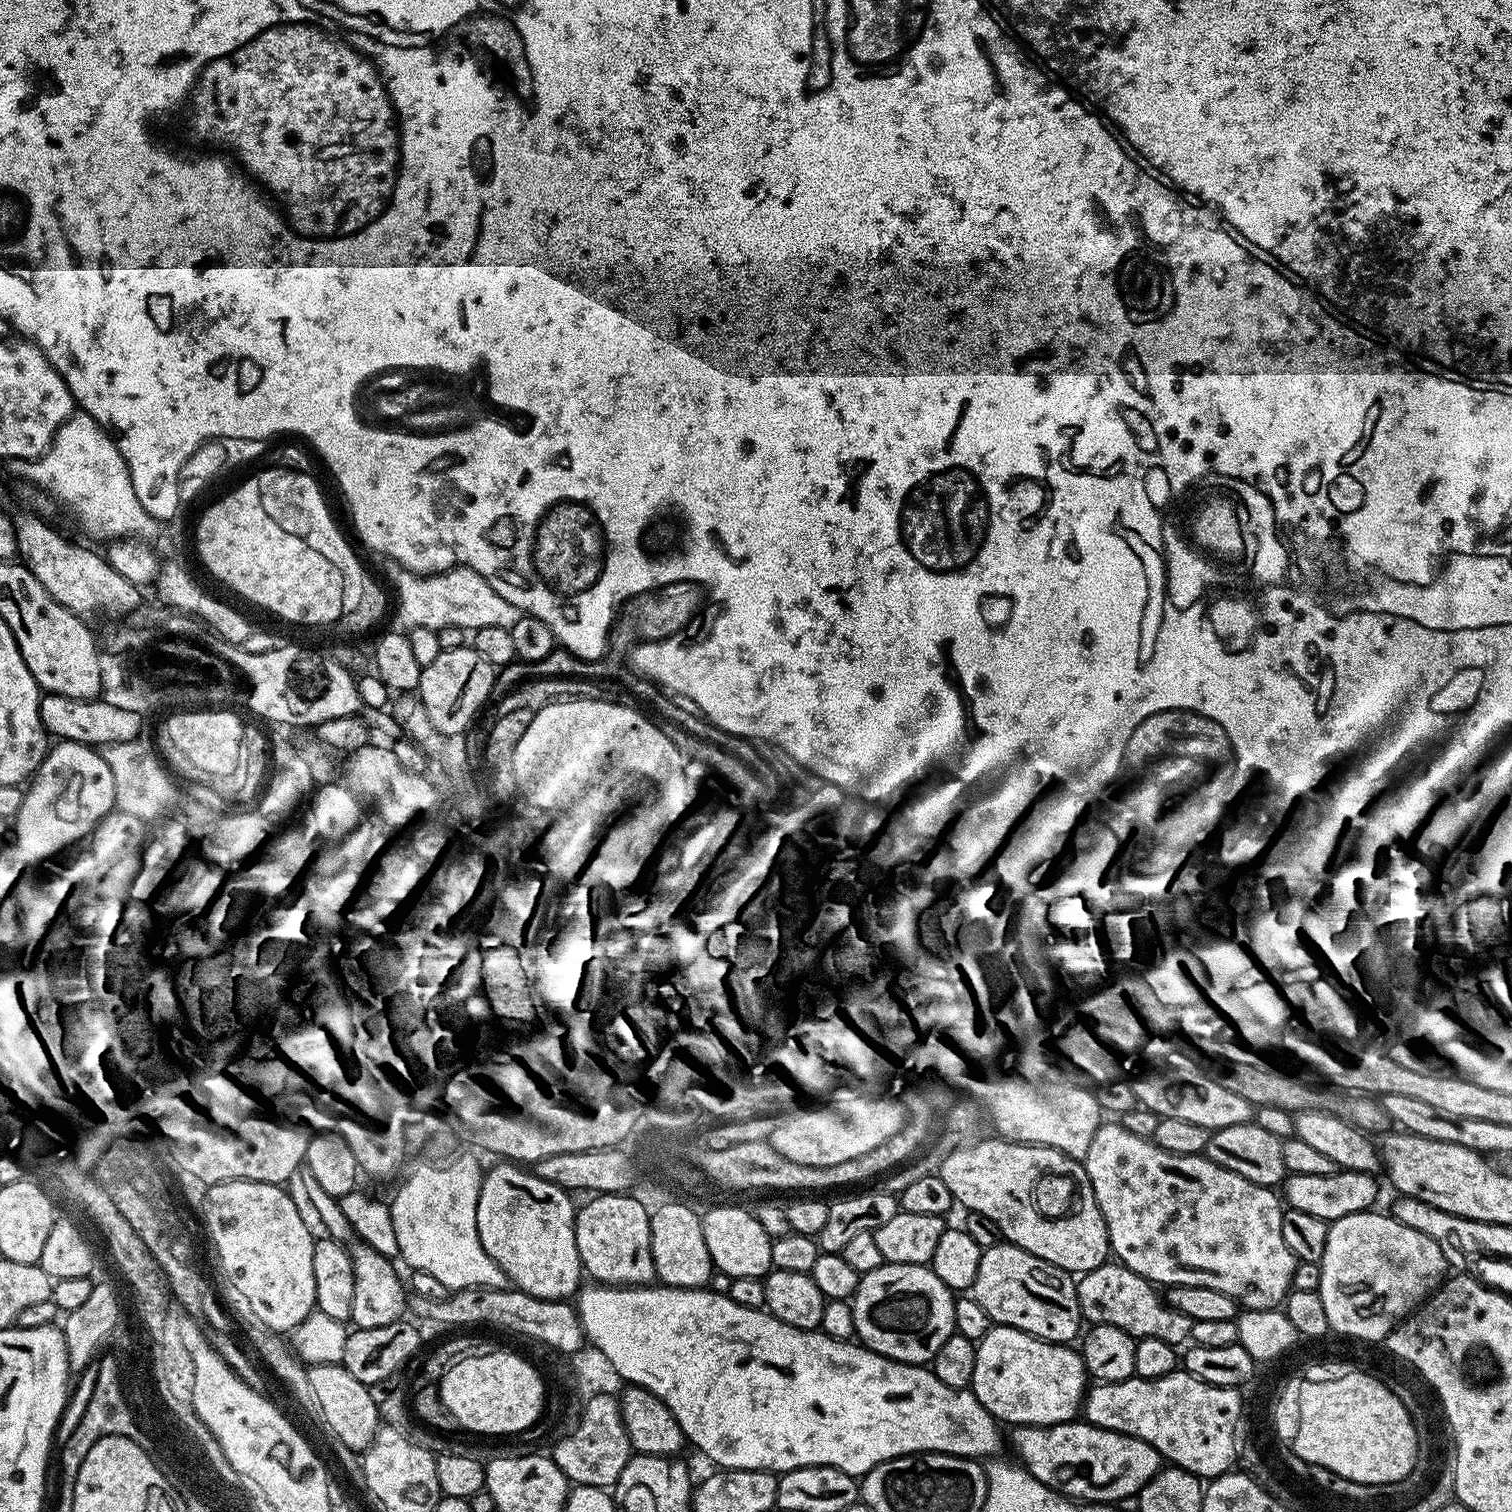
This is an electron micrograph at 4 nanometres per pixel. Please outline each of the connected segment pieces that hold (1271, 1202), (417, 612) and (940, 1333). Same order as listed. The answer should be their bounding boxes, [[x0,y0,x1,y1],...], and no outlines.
[[1082,1122,1298,1311],[388,566,520,630],[850,1262,956,1365]]

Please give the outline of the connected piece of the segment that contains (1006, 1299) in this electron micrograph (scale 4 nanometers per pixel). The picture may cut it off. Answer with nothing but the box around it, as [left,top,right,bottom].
[970,1242,1082,1344]

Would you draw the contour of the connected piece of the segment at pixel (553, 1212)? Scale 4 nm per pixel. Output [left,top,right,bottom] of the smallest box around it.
[477,1162,582,1300]

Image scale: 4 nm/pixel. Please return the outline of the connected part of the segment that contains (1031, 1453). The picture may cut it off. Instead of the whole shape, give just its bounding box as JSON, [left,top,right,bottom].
[1011,1422,1162,1505]

